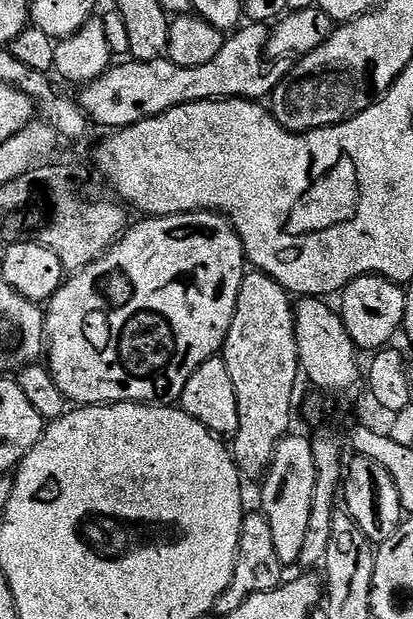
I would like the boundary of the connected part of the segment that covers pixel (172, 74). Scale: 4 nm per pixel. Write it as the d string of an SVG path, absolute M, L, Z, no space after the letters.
M250 23L235 30L223 42L218 56L208 61L208 65L199 67L181 67L166 57L151 63L119 62L122 63L119 67L118 64L111 66L99 79L81 88L80 106L91 124L121 129L185 103L199 103L205 99L265 100L265 95L267 98L276 86L276 75L266 71L267 38L267 24Z

